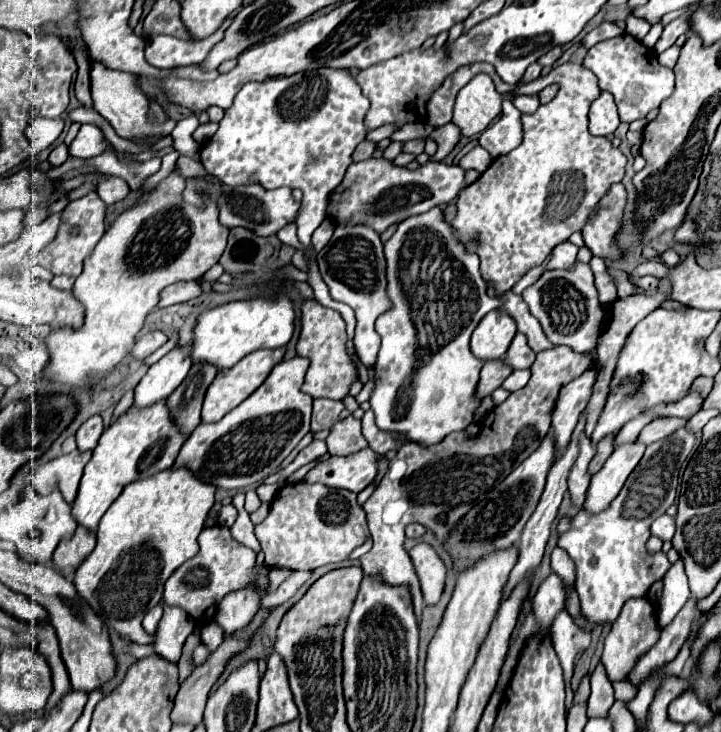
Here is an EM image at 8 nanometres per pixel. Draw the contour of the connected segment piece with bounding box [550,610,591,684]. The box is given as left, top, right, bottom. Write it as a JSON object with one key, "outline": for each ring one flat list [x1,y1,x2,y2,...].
{"outline":[[562,610,552,624,550,638,554,640,554,650,564,668,564,680,566,680,566,684,570,684,572,672,574,672,574,658,576,658,576,654,584,652,589,647,591,633,580,628,574,622,574,618,566,610]]}

